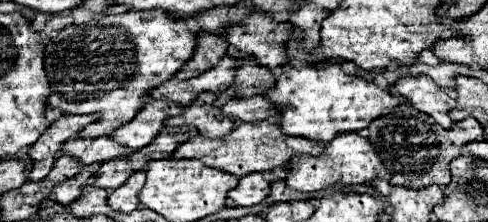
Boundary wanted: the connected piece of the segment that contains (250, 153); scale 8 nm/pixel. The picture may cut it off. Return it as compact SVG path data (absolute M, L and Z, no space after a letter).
M258 121L258 123L240 123L234 127L224 139L206 139L206 137L192 137L190 141L182 143L174 153L172 159L198 159L208 167L216 167L228 171L236 177L254 173L254 171L270 171L274 167L286 165L294 155L318 155L322 153L322 143L314 143L302 137L284 135L278 125L272 121Z

